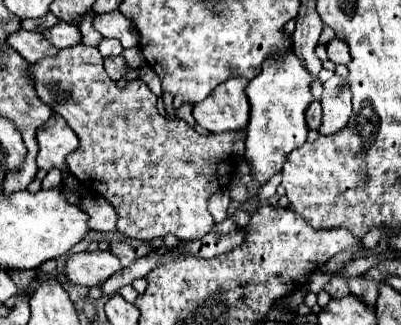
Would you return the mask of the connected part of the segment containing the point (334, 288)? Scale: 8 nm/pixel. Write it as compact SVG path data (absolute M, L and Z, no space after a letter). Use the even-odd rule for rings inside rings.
M333 277L331 285L325 287L325 291L333 297L333 299L341 299L345 295L349 295L349 287L347 287L347 281L341 279L341 277Z

